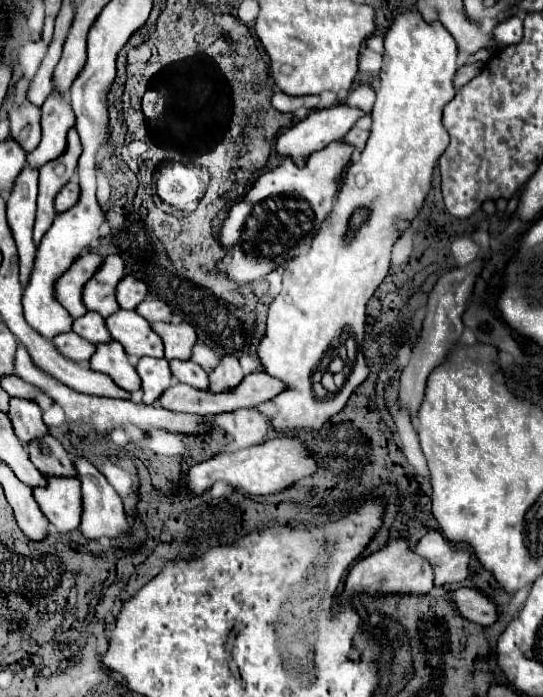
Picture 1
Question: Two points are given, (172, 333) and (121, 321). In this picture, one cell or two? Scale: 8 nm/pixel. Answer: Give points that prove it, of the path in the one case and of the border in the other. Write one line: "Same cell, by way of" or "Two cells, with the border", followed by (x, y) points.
Two cells, with the border (151, 323), (152, 330), (162, 339), (165, 357)

